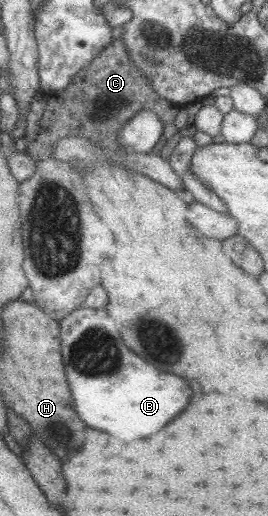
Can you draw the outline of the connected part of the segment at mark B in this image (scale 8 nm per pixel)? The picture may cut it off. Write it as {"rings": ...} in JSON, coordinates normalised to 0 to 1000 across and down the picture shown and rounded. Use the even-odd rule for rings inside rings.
{"rings":[[[302,593],[216,628],[235,721],[276,797],[317,826],[474,857],[489,849],[563,845],[698,783],[705,748],[653,725],[593,721],[474,678],[392,599]]]}

